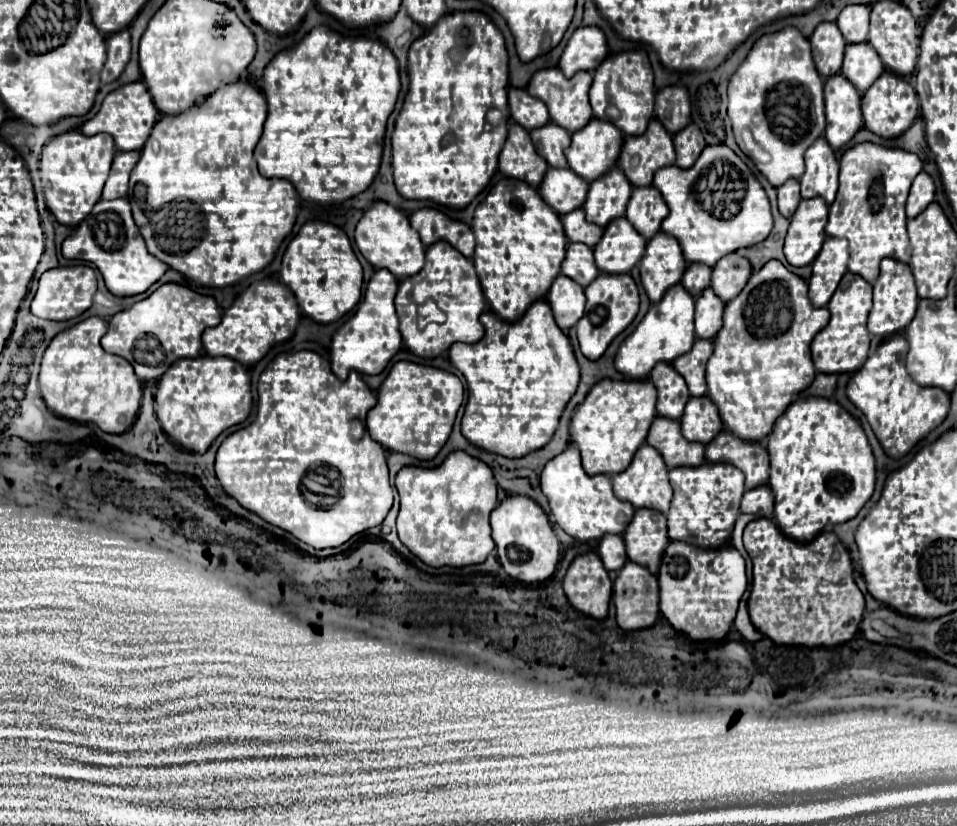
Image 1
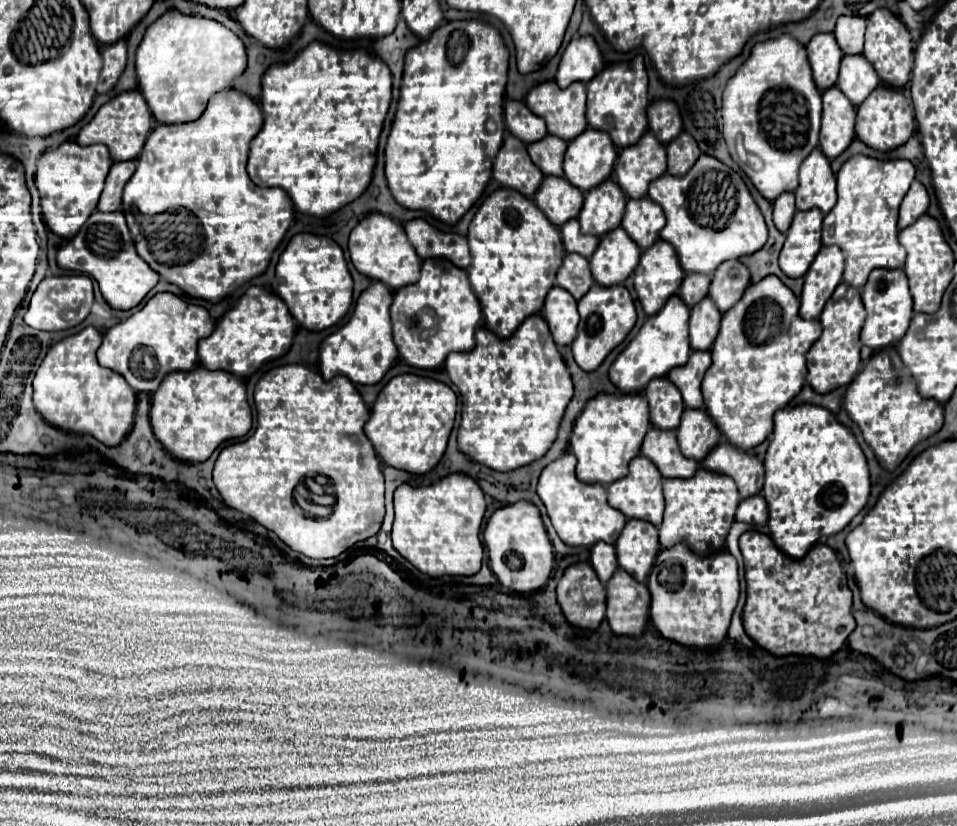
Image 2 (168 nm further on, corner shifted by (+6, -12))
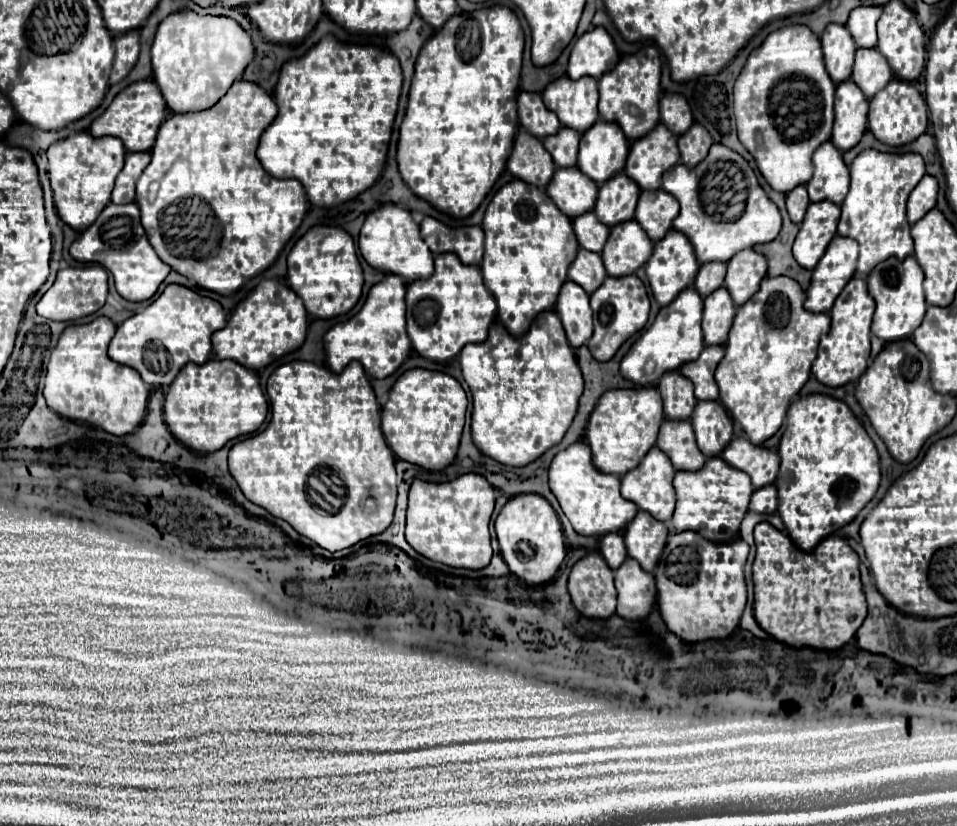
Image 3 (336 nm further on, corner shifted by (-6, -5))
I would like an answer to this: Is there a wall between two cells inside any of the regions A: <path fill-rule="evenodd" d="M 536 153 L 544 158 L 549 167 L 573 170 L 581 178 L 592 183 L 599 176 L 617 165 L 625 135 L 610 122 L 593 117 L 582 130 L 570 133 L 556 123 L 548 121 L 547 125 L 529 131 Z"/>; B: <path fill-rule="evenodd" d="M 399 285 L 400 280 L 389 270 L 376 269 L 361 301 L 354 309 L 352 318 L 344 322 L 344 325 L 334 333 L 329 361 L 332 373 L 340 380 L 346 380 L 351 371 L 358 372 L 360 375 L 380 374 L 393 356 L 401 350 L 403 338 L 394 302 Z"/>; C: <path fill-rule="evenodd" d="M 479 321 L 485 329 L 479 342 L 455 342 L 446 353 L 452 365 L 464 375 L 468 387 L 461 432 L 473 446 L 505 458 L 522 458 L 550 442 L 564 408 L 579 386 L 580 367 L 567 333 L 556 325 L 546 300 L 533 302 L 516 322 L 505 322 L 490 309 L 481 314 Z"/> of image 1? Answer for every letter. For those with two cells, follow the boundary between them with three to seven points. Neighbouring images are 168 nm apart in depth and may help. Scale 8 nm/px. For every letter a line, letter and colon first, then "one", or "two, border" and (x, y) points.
A: two, border (571, 133), (569, 145), (564, 151), (568, 166)
B: one
C: one

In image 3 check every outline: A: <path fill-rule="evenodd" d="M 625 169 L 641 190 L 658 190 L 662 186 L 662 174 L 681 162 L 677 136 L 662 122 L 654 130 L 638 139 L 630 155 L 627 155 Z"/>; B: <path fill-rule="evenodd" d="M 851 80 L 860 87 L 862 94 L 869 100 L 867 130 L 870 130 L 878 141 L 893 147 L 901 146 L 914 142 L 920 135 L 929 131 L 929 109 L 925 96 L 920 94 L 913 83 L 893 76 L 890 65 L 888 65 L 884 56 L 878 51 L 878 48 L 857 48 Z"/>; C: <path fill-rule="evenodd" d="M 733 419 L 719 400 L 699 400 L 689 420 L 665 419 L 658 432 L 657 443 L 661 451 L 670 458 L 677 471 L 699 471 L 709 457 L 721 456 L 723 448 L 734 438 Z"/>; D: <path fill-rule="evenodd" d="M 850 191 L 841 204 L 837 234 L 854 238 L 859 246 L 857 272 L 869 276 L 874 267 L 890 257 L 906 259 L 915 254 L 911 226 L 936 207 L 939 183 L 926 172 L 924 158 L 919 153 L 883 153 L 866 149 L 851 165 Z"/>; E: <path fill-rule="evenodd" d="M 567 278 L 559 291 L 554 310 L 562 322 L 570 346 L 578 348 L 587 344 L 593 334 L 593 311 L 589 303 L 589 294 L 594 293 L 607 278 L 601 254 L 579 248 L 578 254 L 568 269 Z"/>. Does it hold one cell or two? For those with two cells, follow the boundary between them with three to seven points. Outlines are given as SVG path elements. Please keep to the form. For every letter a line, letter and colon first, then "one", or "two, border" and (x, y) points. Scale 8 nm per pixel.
A: one
B: two, border (894, 77), (881, 89), (869, 100)
C: two, border (689, 420), (697, 447), (706, 458)
D: two, border (926, 173), (907, 196), (906, 218), (911, 225)
E: two, border (568, 279), (577, 282), (589, 293)

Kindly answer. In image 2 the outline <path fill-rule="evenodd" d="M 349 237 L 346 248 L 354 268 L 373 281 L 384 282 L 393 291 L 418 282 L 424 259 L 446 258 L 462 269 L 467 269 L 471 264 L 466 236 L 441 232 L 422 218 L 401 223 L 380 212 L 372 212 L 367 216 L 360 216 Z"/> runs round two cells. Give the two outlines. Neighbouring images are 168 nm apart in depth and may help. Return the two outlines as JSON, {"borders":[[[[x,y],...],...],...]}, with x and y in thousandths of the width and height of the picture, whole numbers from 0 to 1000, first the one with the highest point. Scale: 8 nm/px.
{"borders":[[[[397,257],[376,262],[365,285],[363,303],[370,324],[390,340],[401,341],[411,352],[437,341],[442,316],[428,297],[421,270]]],[[[441,264],[421,270],[428,297],[442,316],[466,312],[478,324],[488,326],[492,320],[490,293],[487,286],[461,281]]]]}

